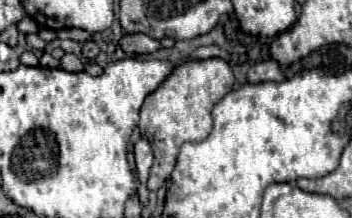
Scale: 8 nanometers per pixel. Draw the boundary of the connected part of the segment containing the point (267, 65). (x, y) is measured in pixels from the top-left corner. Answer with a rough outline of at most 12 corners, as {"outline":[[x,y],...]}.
{"outline":[[263,60],[249,68],[249,82],[281,82],[277,60]]}

